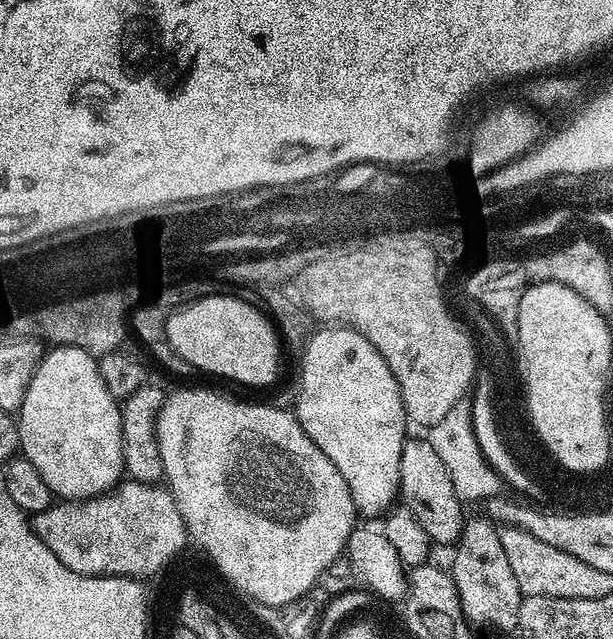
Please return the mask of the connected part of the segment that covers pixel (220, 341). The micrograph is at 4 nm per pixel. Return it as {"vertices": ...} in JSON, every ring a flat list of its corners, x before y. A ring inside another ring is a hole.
{"vertices":[[202,295,203,312,189,312,184,306,167,318,167,338,191,367,200,372,210,372,249,388,265,388,277,380,277,363,281,348,277,345,279,333,270,317,260,307,248,304,237,296]]}

